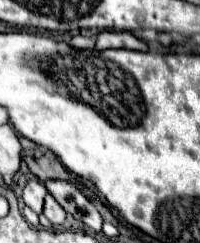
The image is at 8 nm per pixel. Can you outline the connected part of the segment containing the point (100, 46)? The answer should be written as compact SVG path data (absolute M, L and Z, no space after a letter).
M105 30L99 32L97 36L97 50L107 50L107 48L127 48L127 50L147 50L147 44L139 38L135 38L131 32L113 32Z

